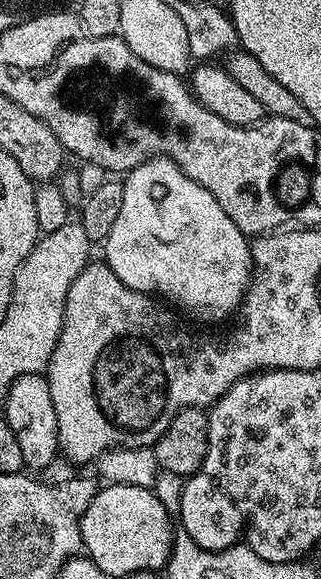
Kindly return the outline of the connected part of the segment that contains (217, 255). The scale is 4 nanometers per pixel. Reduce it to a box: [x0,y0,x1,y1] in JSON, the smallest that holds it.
[105,157,251,321]

